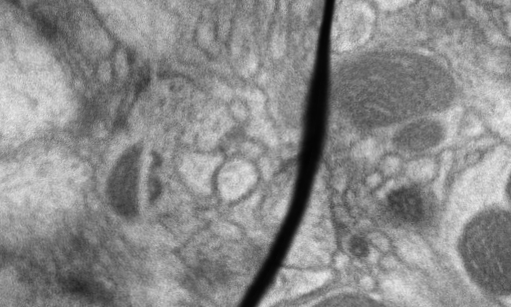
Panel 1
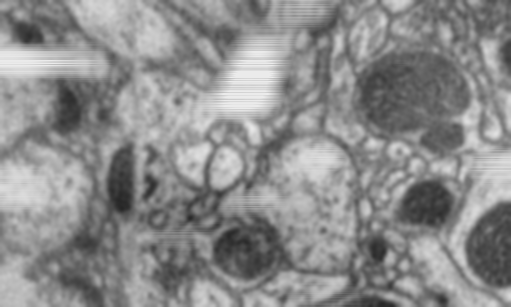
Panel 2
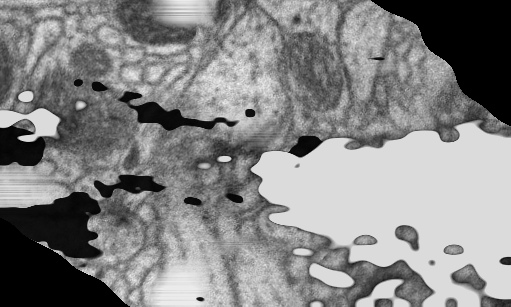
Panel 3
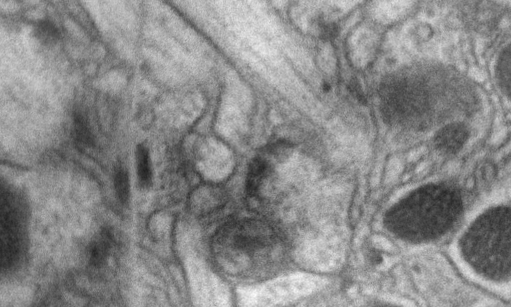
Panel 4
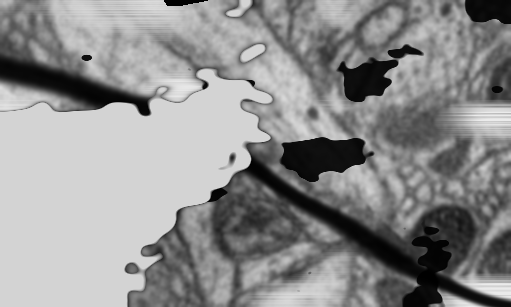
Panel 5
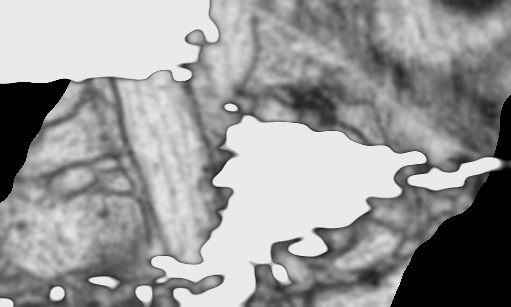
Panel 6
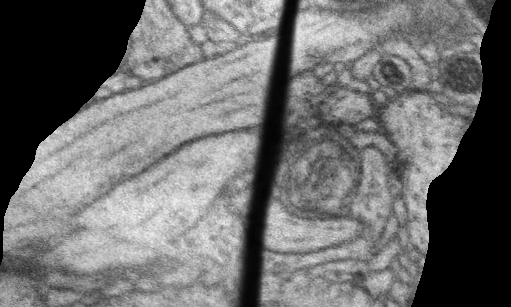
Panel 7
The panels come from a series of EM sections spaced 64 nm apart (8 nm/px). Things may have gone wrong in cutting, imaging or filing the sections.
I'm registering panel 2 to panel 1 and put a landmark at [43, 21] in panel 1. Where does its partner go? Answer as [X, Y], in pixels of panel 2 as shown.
[19, 26]

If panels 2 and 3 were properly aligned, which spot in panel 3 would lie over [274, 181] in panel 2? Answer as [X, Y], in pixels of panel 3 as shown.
[260, 120]

